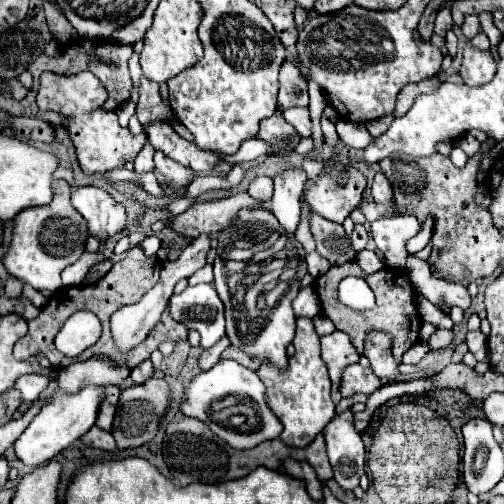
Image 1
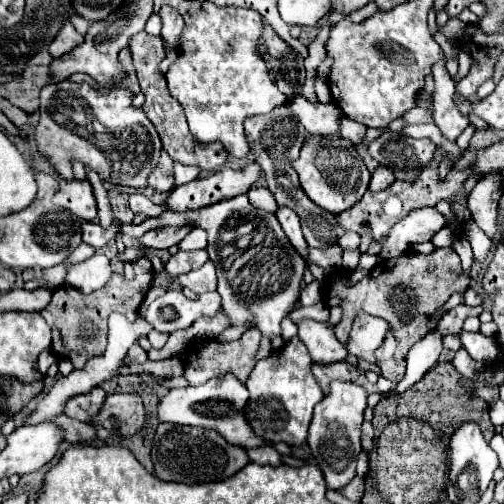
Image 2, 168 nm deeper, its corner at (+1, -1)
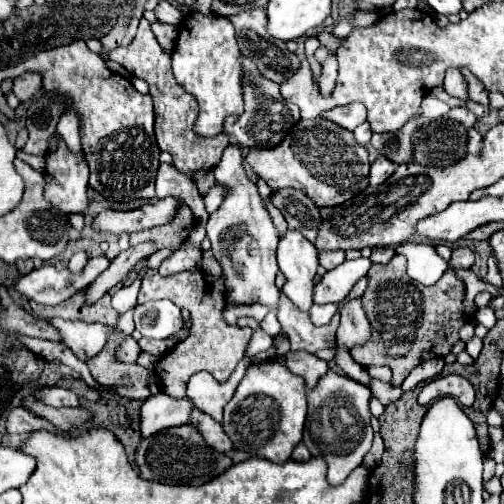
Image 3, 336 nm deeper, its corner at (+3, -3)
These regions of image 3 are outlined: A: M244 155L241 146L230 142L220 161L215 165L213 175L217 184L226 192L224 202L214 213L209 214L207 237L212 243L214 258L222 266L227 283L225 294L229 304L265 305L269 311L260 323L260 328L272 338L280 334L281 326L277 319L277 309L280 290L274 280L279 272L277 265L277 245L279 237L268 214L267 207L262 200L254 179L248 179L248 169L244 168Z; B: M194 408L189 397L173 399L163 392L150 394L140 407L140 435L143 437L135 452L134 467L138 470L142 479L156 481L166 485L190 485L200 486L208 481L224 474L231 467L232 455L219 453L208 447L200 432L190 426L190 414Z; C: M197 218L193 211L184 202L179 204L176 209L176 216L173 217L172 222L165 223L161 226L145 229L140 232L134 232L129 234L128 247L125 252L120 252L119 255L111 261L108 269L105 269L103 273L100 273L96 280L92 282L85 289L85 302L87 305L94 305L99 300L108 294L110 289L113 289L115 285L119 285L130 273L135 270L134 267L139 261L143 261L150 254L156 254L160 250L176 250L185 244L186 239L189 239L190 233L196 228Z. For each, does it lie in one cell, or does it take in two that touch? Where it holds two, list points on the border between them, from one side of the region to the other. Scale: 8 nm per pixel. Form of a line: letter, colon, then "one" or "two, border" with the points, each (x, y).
A: one
B: two, border (189, 424), (168, 426), (143, 438)
C: two, border (128, 246), (148, 241), (152, 246), (150, 253)

